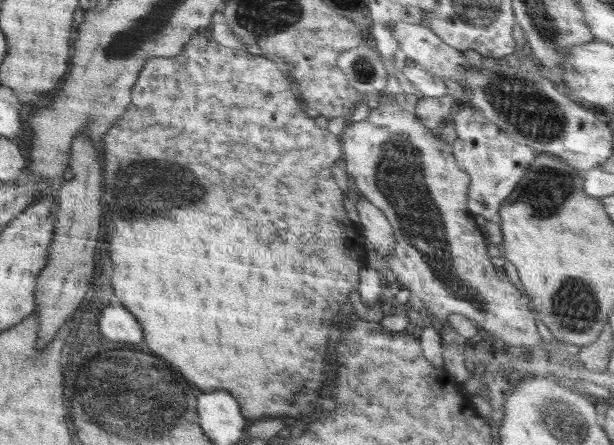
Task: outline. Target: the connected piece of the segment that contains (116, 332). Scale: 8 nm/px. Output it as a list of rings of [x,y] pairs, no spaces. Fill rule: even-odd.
[[[107,306],[99,318],[99,330],[105,338],[117,342],[141,342],[141,324],[123,306]]]

